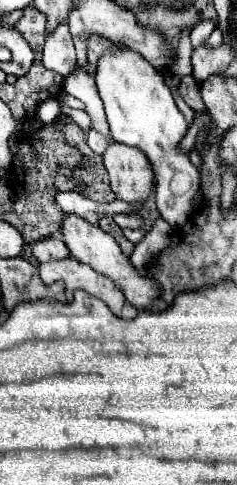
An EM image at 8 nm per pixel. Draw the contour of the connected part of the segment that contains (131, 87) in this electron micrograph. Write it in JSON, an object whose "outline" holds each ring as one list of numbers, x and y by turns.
{"outline":[[111,43,111,47,105,49,105,53,97,61,95,85,105,105,113,139,123,145,139,147,149,157,155,171,155,199,161,217,171,227,185,225,193,213,191,199,199,189,199,171,189,161,187,153,181,153,177,149,189,125,179,113,171,87,165,83,163,73,157,71,149,61,145,61,141,53,133,53,133,49,121,43]]}

